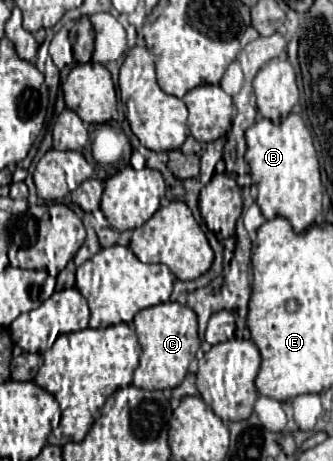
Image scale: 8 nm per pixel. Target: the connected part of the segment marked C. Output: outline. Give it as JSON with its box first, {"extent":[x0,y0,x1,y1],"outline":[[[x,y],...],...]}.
{"extent":[133,301,199,389],"outline":[[[177,301],[159,303],[155,307],[147,307],[139,311],[133,319],[133,329],[141,343],[141,359],[139,367],[133,375],[133,385],[139,389],[167,389],[177,387],[189,369],[195,353],[199,351],[199,335],[197,335],[197,315],[187,305]]]}

